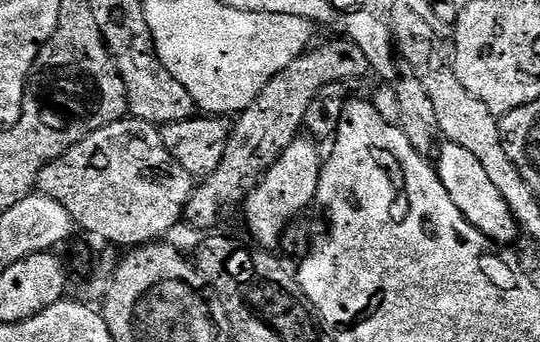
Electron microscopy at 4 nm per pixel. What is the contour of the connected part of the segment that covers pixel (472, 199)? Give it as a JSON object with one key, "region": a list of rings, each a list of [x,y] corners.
{"region":[[[444,142],[438,148],[438,155],[437,170],[441,185],[445,185],[445,193],[449,193],[453,205],[461,209],[469,225],[477,228],[483,234],[483,238],[492,244],[513,242],[515,235],[520,234],[519,224],[516,223],[511,211],[505,205],[501,193],[493,189],[493,181],[489,181],[485,169],[481,169],[481,161],[477,161],[477,157],[469,153],[469,149],[461,149],[461,145],[449,142]]]}

